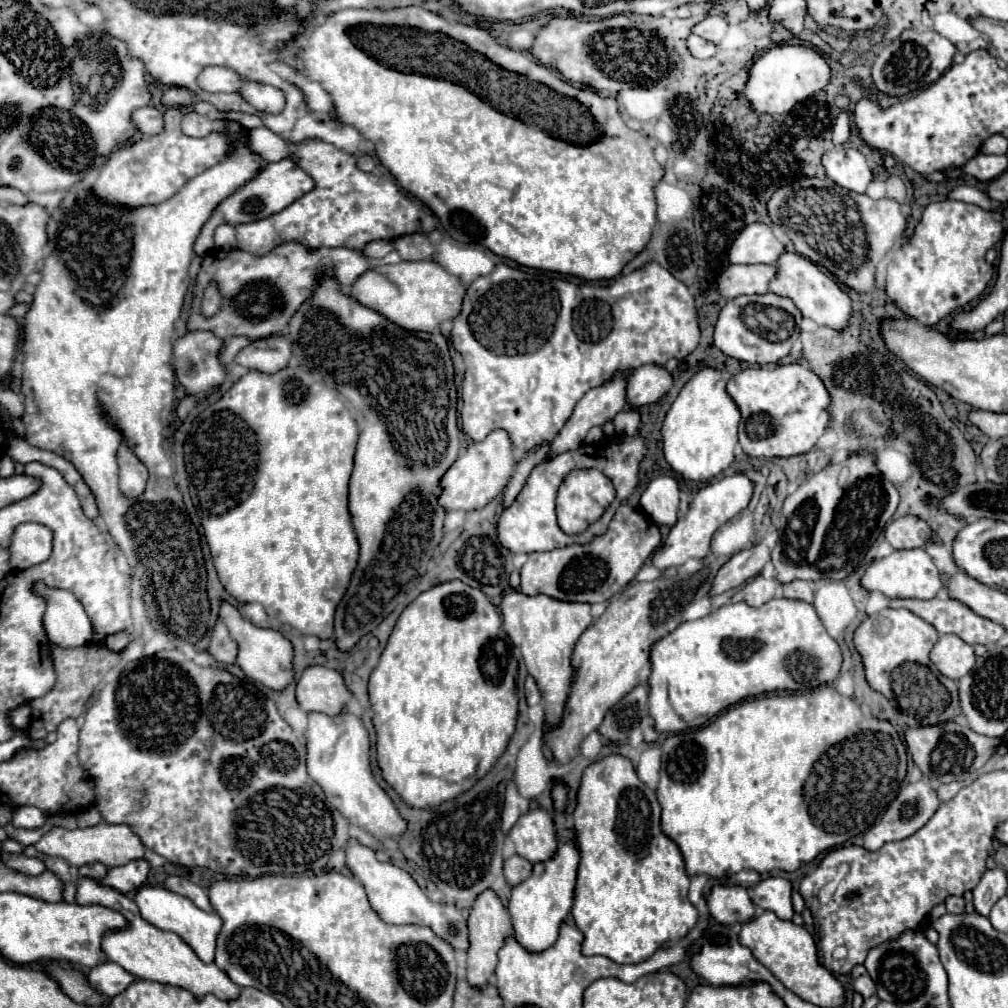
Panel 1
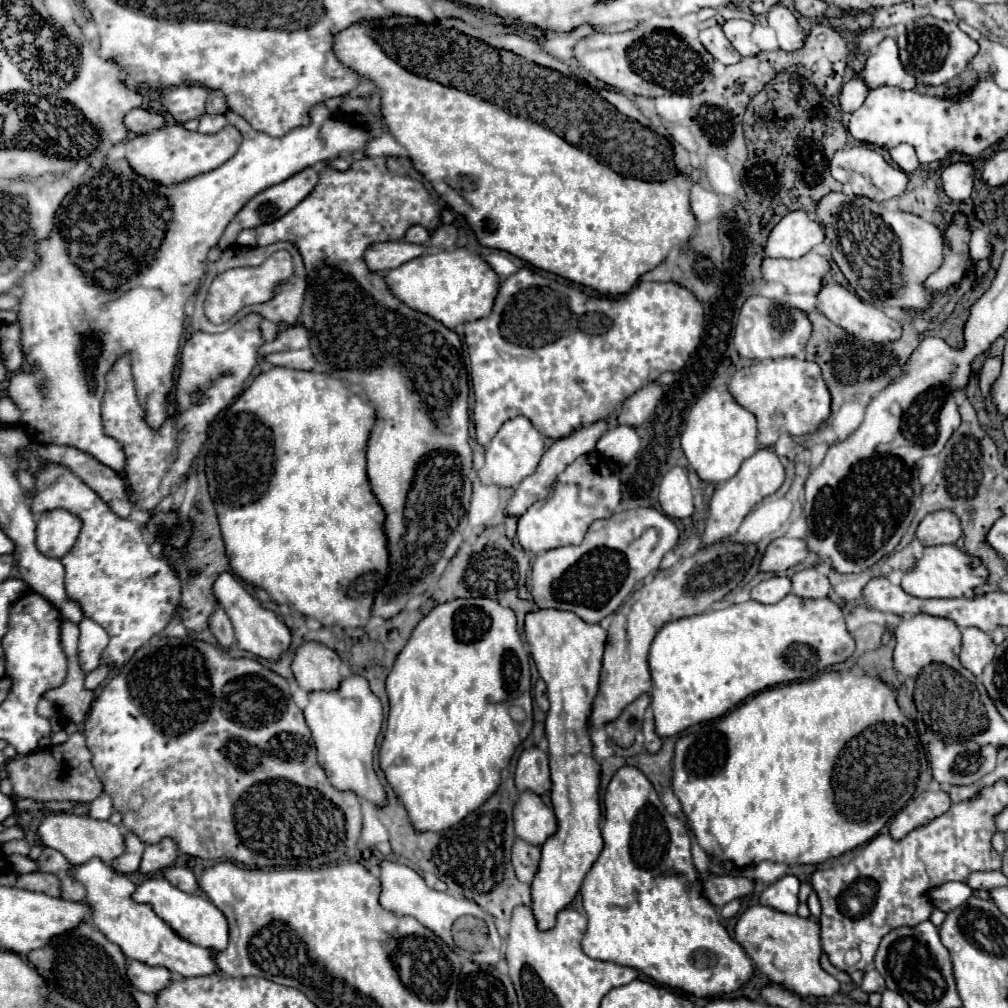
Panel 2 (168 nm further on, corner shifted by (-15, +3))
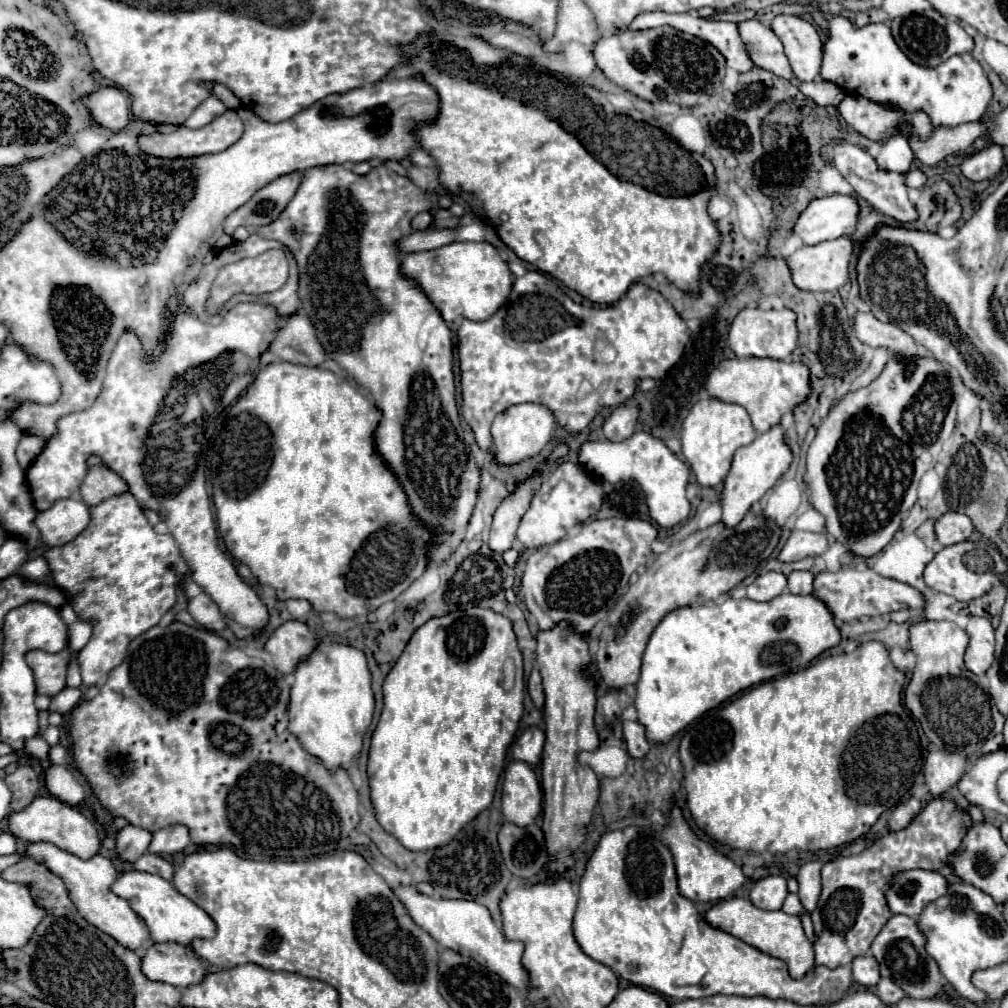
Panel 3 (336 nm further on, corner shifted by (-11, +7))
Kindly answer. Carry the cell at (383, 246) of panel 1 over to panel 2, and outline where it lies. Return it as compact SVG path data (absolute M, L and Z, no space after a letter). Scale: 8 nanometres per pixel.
M410 226L406 232L406 242L414 242L414 244L428 244L430 242L430 232L424 226Z

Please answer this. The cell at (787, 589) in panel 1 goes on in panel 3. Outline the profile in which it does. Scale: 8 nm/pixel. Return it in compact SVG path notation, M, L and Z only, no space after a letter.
M808 570L792 572L788 576L788 590L792 594L812 594L812 584L814 584L814 574Z

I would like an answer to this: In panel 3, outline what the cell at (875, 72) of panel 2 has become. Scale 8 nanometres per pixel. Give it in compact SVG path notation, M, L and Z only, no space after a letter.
M842 16L832 18L828 26L820 76L852 96L866 96L874 102L898 106L908 112L924 110L936 126L976 122L992 98L986 72L972 56L952 56L936 68L922 68L908 60L896 46L888 24L858 28Z

